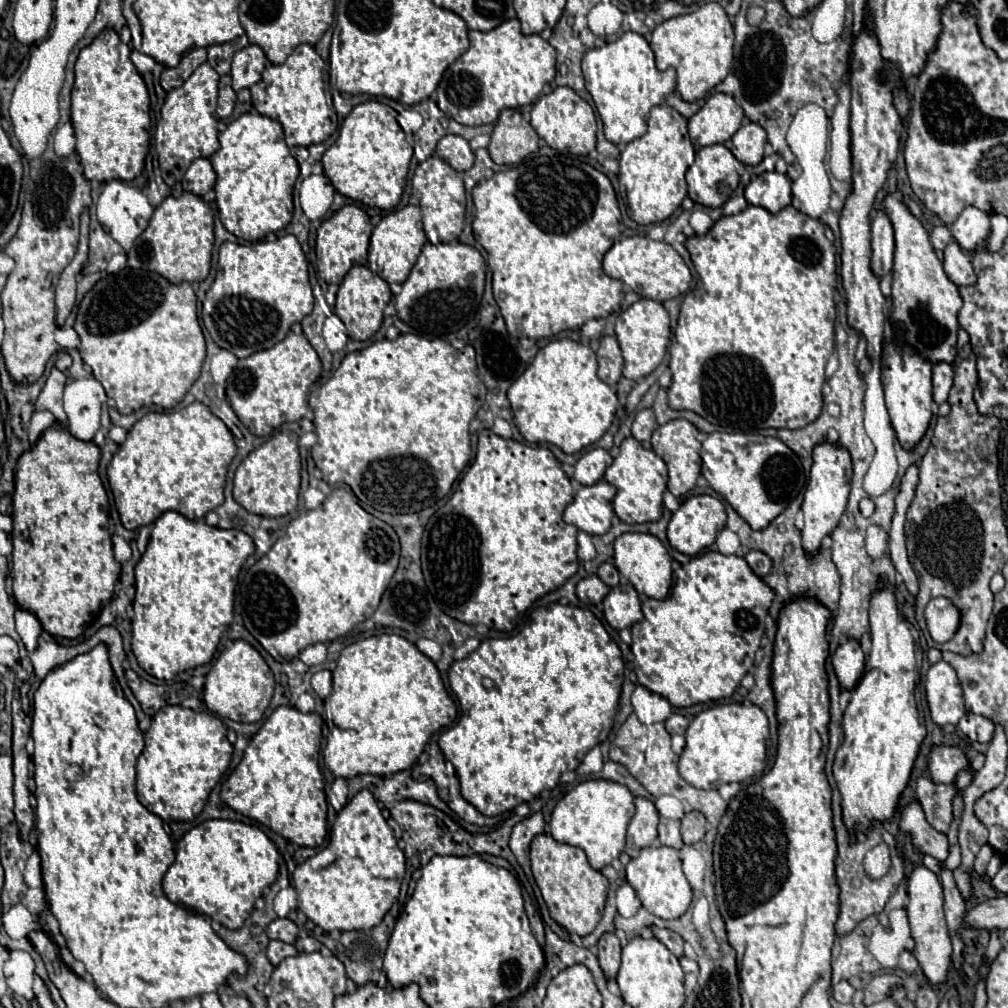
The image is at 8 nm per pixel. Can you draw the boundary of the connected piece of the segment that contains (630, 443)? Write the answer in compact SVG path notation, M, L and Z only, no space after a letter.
M626 438L620 446L620 456L614 458L612 466L604 474L606 482L616 486L616 498L612 502L616 516L622 522L628 524L644 524L644 522L656 522L662 518L662 500L660 496L666 492L668 484L668 470L660 456L656 456L652 450L642 448L642 444L634 438Z

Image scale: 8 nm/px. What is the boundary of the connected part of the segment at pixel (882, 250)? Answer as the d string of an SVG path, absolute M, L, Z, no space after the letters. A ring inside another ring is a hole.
M878 210L872 220L872 270L878 278L892 270L894 262L894 230L884 210Z

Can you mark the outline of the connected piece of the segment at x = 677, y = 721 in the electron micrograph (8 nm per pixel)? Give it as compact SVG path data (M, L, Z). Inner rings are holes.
M672 714L668 720L666 720L666 730L670 734L684 734L686 728L688 728L688 718L682 716L682 714Z

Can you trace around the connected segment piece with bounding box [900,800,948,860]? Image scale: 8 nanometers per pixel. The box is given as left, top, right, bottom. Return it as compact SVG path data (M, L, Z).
M912 800L902 812L900 812L900 830L910 834L912 844L918 852L930 854L934 858L944 860L948 856L948 840L944 834L936 832L924 816L924 810L918 800Z

